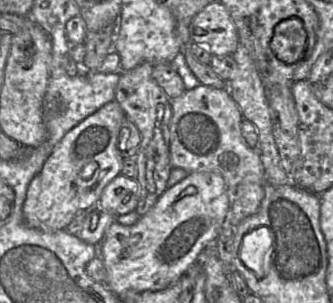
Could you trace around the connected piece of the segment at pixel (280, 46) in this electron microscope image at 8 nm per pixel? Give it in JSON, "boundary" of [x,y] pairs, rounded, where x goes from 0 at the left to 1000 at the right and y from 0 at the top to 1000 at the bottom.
{"boundary":[[[886,53],[841,69],[820,106],[814,158],[832,191],[859,211],[910,195],[922,109],[904,66]]]}

